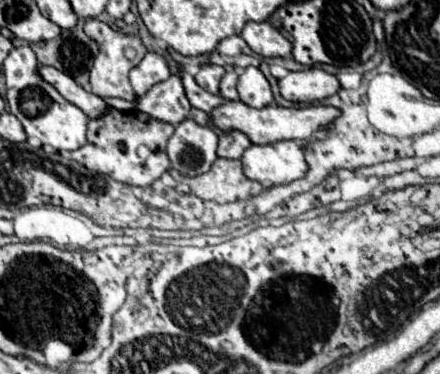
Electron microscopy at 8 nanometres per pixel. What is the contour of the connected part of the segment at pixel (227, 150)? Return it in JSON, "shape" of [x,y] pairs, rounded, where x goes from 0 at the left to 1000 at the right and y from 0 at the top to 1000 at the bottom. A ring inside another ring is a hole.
{"shape":[[[502,350],[493,414],[511,420],[511,425],[543,425],[566,388],[570,388],[570,377],[557,356],[548,356],[548,350]]]}

